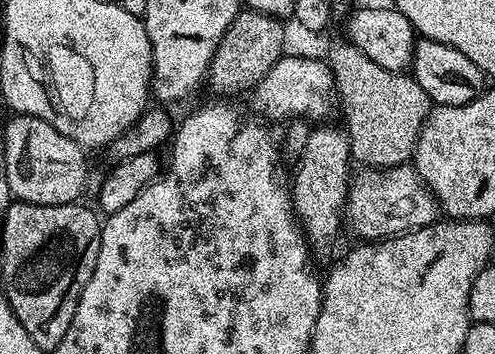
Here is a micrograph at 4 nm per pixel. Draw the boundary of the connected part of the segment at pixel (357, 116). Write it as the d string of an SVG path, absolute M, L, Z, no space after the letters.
M349 39L341 40L329 46L328 64L346 112L344 129L349 136L351 158L359 166L375 169L407 164L418 149L422 124L431 111L430 96L409 72L388 71L380 63L372 63Z

